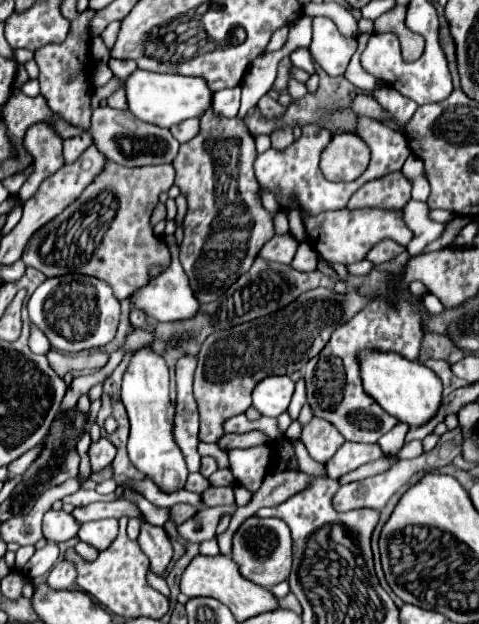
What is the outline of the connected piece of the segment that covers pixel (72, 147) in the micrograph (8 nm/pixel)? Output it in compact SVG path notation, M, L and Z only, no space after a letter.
M83 132L75 138L69 138L69 140L63 140L63 156L65 156L65 164L71 164L75 162L89 146L93 144L93 138L89 132Z

